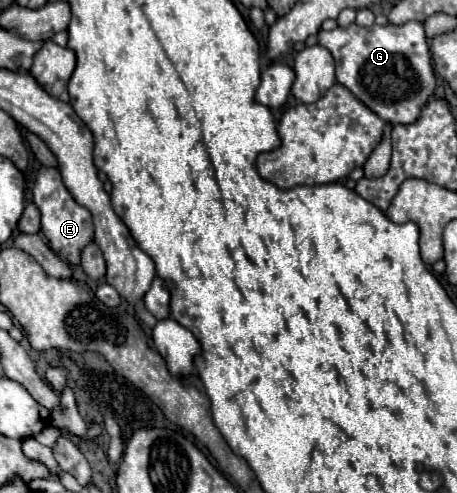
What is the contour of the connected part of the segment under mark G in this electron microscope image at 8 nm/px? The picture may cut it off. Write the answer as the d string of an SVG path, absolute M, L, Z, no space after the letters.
M420 21L370 27L352 23L332 31L318 31L318 45L332 53L336 61L336 81L350 89L362 105L372 109L382 121L390 125L412 125L418 121L422 109L436 93L432 55L424 33L424 23Z

